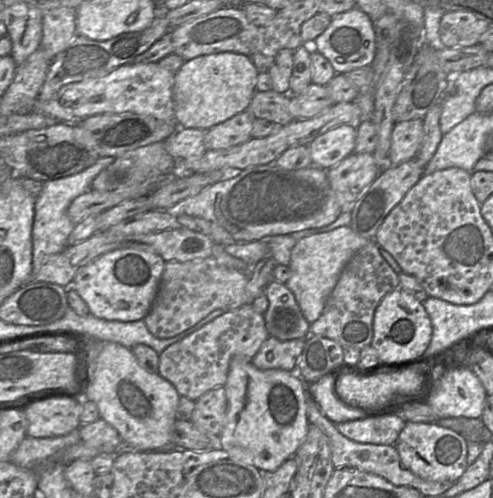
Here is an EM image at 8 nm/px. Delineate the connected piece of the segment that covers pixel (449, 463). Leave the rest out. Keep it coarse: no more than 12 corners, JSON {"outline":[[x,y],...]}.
{"outline":[[406,422],[394,446],[427,481],[456,482],[466,439],[437,422]]}

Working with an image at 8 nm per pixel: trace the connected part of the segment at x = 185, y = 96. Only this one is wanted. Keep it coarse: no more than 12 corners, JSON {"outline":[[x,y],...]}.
{"outline":[[233,52],[185,61],[176,123],[207,131],[248,110],[259,73]]}

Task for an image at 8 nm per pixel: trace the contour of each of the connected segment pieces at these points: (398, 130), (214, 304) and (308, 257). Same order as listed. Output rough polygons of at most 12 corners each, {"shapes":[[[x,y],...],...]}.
{"shapes":[[[423,119],[395,123],[390,164],[415,159],[424,135]],[[213,257],[165,262],[143,320],[172,338],[246,304],[248,278]],[[350,226],[296,242],[285,285],[310,324],[370,240]]]}

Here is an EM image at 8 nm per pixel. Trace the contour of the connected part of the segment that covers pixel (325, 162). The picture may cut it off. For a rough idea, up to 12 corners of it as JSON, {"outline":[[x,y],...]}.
{"outline":[[357,125],[310,144],[312,164],[328,170],[354,153]]}

